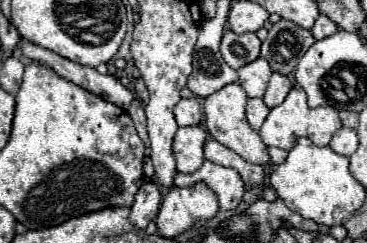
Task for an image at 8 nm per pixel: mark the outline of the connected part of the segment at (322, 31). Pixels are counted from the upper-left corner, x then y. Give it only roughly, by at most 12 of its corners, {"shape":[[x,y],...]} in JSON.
{"shape":[[320,16],[312,34],[316,40],[334,34],[338,26],[330,18]]}

